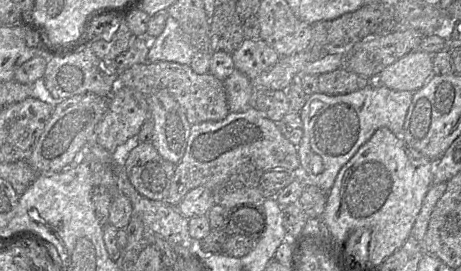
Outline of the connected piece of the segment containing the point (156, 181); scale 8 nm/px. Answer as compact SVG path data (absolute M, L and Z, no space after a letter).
M139 143L125 162L125 171L133 187L142 196L163 201L168 195L176 164L165 160L151 143Z

